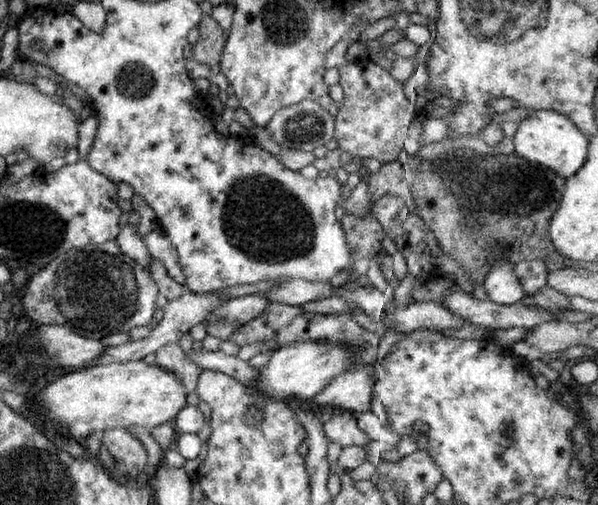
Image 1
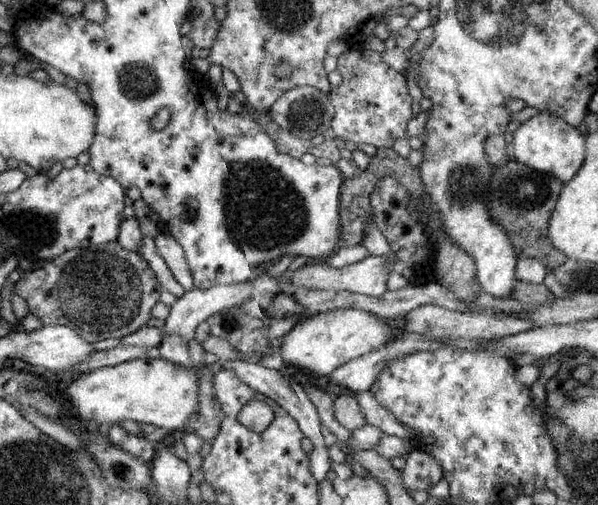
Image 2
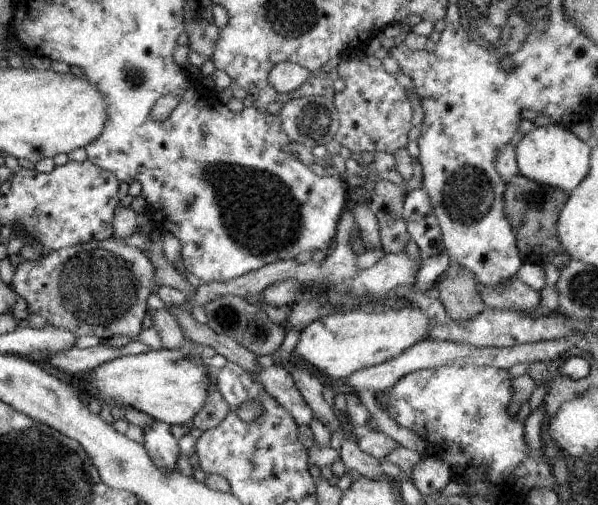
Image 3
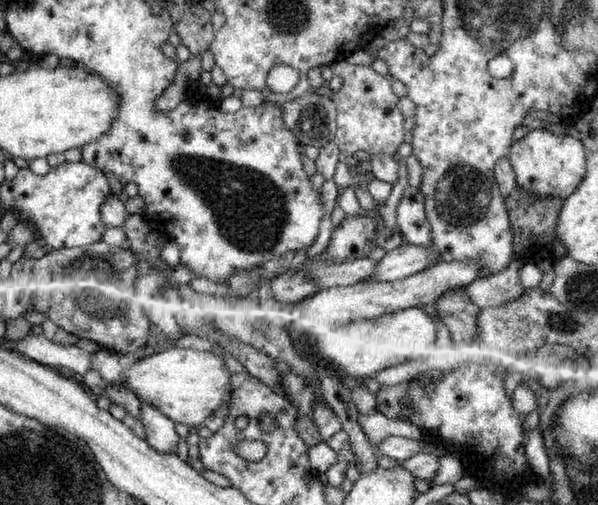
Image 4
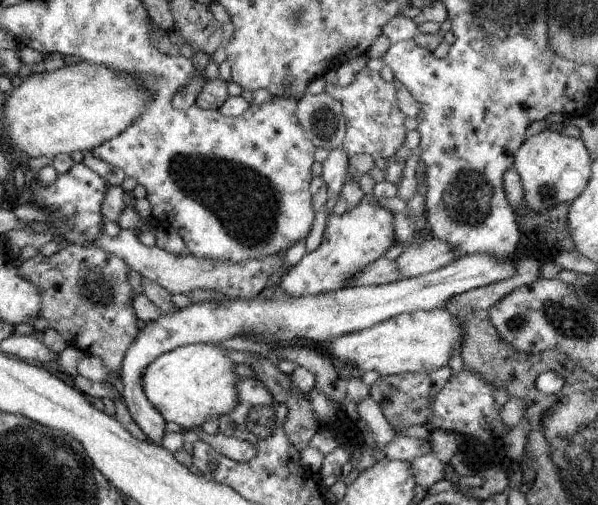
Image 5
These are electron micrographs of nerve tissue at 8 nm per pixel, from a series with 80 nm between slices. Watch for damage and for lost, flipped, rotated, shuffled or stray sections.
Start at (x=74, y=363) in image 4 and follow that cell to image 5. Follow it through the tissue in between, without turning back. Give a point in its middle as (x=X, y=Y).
(x=26, y=348)

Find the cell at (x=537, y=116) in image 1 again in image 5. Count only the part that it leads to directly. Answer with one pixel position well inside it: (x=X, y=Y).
(x=555, y=169)

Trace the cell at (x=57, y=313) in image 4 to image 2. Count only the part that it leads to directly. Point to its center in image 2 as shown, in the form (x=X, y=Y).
(x=101, y=292)

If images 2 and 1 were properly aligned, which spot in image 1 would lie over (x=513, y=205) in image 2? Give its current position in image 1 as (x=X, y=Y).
(x=517, y=205)

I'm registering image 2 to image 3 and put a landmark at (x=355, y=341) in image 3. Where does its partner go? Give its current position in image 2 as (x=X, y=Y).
(x=352, y=334)

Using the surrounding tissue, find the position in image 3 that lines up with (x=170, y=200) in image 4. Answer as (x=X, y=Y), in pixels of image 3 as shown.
(x=175, y=200)

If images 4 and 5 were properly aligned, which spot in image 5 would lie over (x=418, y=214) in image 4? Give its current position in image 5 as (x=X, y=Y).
(x=423, y=214)

